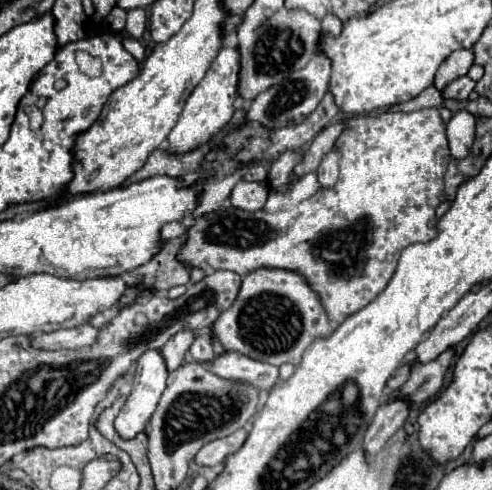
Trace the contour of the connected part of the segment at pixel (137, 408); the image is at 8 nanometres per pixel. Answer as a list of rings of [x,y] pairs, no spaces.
[[[147,350],[137,362],[137,374],[133,380],[133,390],[119,416],[115,418],[115,430],[125,438],[133,438],[143,432],[157,402],[165,390],[167,366],[161,350]]]

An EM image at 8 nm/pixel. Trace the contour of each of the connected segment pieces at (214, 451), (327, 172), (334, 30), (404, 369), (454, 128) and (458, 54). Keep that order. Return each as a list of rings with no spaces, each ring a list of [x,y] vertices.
[[[241,428],[237,432],[233,432],[231,436],[225,436],[225,438],[219,438],[219,440],[213,440],[209,444],[205,444],[197,456],[195,456],[195,464],[197,466],[215,466],[215,464],[221,464],[225,462],[225,458],[233,452],[237,452],[243,442],[247,438],[247,430]]]
[[[331,150],[323,162],[319,164],[317,168],[317,178],[319,178],[319,184],[323,188],[329,188],[337,182],[337,174],[339,174],[339,152],[337,150]]]
[[[325,16],[323,18],[323,24],[321,24],[321,28],[323,28],[323,32],[325,34],[341,34],[341,20],[337,18],[337,16]]]
[[[405,364],[405,366],[401,366],[391,378],[389,378],[389,382],[387,382],[387,388],[389,390],[395,390],[395,388],[399,388],[405,380],[407,380],[407,376],[409,376],[409,364]]]
[[[459,110],[447,122],[447,142],[451,158],[463,160],[475,140],[475,118],[467,110]]]
[[[471,48],[469,50],[455,50],[453,54],[449,54],[449,58],[437,70],[437,76],[435,76],[437,90],[443,90],[451,80],[465,76],[473,62],[475,62],[475,58],[473,58]]]

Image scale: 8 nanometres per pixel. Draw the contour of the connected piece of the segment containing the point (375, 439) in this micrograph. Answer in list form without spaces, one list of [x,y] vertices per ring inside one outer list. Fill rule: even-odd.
[[[395,400],[389,404],[381,404],[373,422],[369,424],[363,440],[363,448],[367,456],[377,454],[385,442],[401,428],[405,418],[409,416],[409,404],[405,400]]]

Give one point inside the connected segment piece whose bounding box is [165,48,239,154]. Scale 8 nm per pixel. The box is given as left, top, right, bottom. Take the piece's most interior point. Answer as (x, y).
(210, 106)

